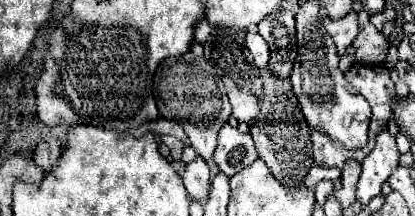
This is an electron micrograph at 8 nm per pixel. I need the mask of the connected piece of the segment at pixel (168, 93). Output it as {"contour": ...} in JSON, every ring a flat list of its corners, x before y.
{"contour":[[192,51,180,57,166,57,156,73,154,73,154,99,162,117,178,121,186,131,190,145,196,149,200,157,206,159,212,173,218,173,218,165,214,165,214,145,218,129,228,121,230,101,226,97,226,89,216,73,216,69,204,59,196,57]]}

